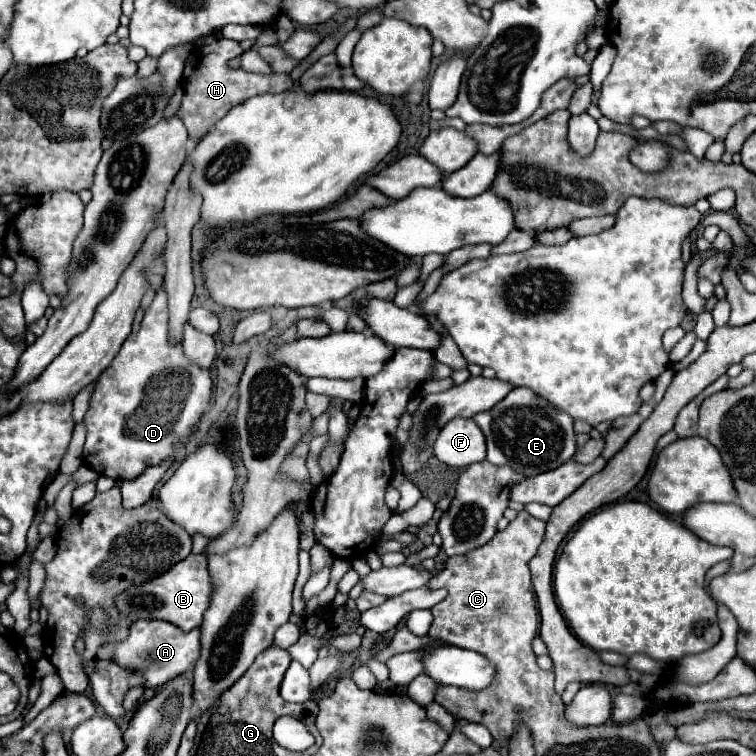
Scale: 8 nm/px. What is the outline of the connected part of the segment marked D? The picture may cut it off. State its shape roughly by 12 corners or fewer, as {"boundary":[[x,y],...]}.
{"boundary":[[160,289],[98,377],[84,461],[130,479],[186,443],[212,379]]}

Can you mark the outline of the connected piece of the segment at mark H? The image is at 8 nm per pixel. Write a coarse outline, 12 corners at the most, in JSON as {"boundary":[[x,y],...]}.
{"boundary":[[194,47],[176,115],[198,141],[232,107],[294,85],[288,73],[230,69],[243,51]]}

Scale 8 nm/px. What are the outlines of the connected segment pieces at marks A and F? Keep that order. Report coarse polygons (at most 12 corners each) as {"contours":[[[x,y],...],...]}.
{"contours":[[[138,619],[122,643],[102,645],[112,659],[162,687],[190,673],[200,629]],[[464,417],[442,427],[434,455],[448,467],[486,457],[480,427]]]}

